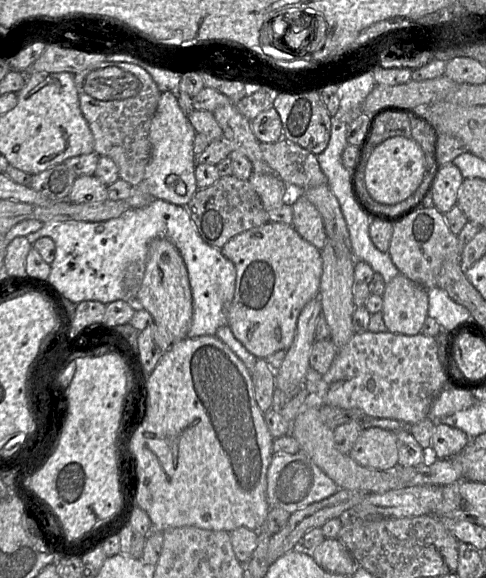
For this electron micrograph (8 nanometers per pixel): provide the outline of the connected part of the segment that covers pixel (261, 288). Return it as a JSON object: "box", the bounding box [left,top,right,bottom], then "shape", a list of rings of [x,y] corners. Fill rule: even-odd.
{"box":[221,222,322,359],"shape":[[[268,222],[258,227],[254,227],[231,238],[222,248],[221,253],[228,258],[236,268],[236,282],[233,301],[227,312],[227,322],[235,338],[253,354],[257,359],[266,359],[268,356],[279,350],[288,350],[292,345],[297,328],[297,320],[304,306],[313,298],[319,295],[320,282],[322,276],[321,251],[311,243],[303,239],[292,225],[281,222]]]}

